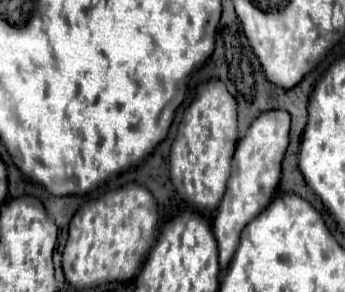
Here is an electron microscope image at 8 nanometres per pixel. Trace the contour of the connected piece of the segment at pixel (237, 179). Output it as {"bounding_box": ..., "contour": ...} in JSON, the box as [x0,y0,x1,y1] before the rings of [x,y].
{"bounding_box":[213,111,289,271],"contour":[[[269,111],[253,121],[247,135],[239,141],[233,163],[231,177],[227,183],[227,193],[219,205],[219,211],[213,217],[213,233],[219,245],[219,265],[225,271],[237,251],[237,241],[241,229],[257,217],[275,197],[277,185],[281,179],[281,163],[289,145],[289,113]]]}

